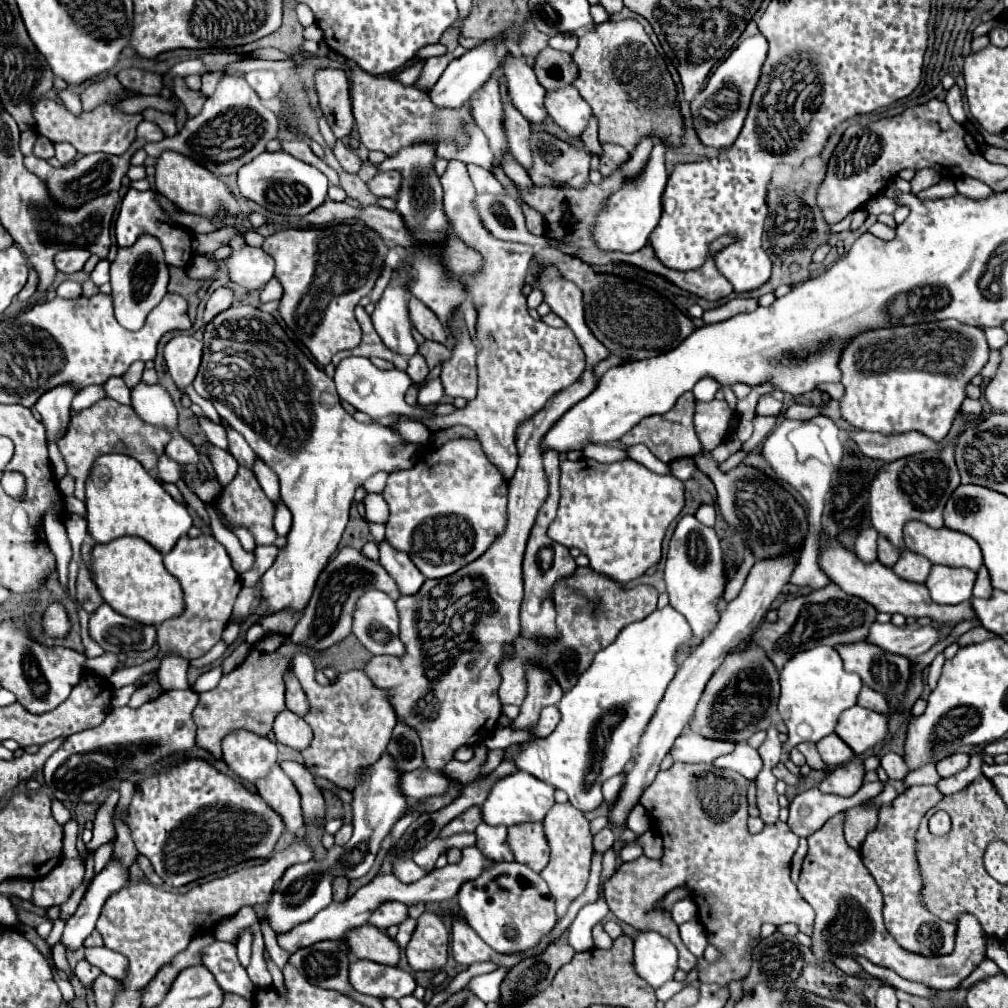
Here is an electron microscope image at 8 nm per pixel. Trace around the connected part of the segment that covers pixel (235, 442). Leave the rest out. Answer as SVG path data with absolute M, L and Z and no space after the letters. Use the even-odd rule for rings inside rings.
M225 428L227 430L227 438L229 438L229 452L233 454L233 458L241 464L241 466L247 466L247 468L253 468L253 462L255 462L255 452L249 448L249 444L245 442L245 438L235 432L233 428Z

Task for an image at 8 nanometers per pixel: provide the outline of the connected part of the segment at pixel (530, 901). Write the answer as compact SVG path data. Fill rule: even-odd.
M495 862L477 880L461 886L457 902L467 924L499 954L527 952L535 948L557 922L555 902L547 882L519 862Z

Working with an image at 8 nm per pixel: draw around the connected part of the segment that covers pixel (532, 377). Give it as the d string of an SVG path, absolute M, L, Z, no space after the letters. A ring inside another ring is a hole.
M451 160L445 174L441 176L441 184L445 192L445 214L453 224L455 234L467 246L475 248L485 260L485 270L479 276L463 280L473 302L481 306L477 338L481 340L483 350L477 354L477 398L467 402L465 408L455 410L453 414L427 416L421 422L431 432L439 432L457 424L475 430L487 458L501 470L501 474L505 474L505 480L509 482L517 470L515 432L519 424L539 412L553 394L571 386L581 376L581 372L585 370L585 354L575 334L567 326L551 328L545 322L529 316L525 298L521 296L521 286L533 258L533 248L529 244L501 242L483 230L479 216L471 204L475 198L475 190L465 164Z

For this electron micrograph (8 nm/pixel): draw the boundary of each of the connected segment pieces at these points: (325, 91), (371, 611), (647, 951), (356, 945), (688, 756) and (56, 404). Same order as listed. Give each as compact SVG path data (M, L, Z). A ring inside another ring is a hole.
M327 68L317 72L317 94L321 112L329 118L333 116L335 126L333 132L337 138L345 138L351 134L355 124L349 100L349 80L343 68Z
M367 590L361 594L353 614L351 630L373 654L403 654L395 602L381 590Z
M641 930L633 940L633 968L653 988L673 980L677 970L677 948L655 930Z
M371 924L349 930L349 934L345 934L345 942L357 958L389 966L395 966L399 962L399 946L385 932Z
M681 734L675 740L675 746L671 748L671 756L679 762L713 762L715 758L729 754L735 750L733 742L721 742L721 740L711 740L703 738L701 734Z
M57 386L45 392L35 404L35 410L41 414L41 424L47 430L47 444L57 442L65 436L65 430L69 428L71 420L69 412L73 396L75 396L73 386Z

